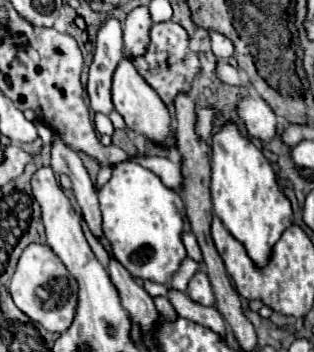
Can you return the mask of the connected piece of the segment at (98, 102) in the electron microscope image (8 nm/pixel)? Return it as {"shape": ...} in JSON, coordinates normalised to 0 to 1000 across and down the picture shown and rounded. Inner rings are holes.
{"shape":[[[344,54],[325,82],[312,88],[312,122],[299,173],[287,185],[280,213],[280,276],[287,304],[306,321],[350,327],[363,315],[357,276],[350,276],[350,241],[363,196],[376,190],[376,173],[389,173],[389,71],[369,54]]]}

